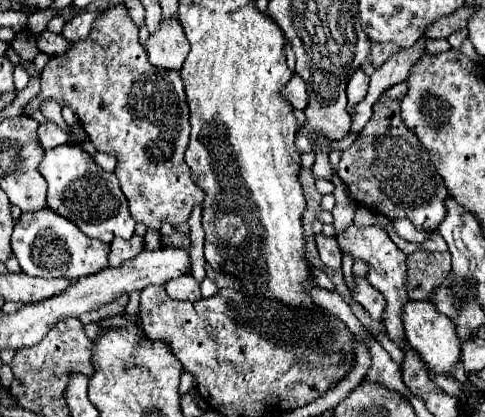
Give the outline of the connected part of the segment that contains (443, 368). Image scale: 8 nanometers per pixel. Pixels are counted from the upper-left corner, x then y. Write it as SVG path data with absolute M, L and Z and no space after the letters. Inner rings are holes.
M408 301L402 311L402 323L406 341L420 353L422 361L436 373L444 377L452 377L456 363L460 361L460 341L452 327L452 321L446 315L436 313L430 301Z

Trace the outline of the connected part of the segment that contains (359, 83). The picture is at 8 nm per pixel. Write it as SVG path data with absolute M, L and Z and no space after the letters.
M358 69L352 75L352 79L348 81L348 89L346 89L346 93L348 93L348 115L350 117L354 115L354 107L366 97L366 91L368 91L368 75L362 69Z

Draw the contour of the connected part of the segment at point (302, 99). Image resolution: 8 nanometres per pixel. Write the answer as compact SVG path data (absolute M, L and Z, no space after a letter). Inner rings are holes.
M292 75L288 87L284 87L284 95L286 99L292 103L294 109L304 109L308 105L308 91L306 91L306 85L302 81L300 75Z

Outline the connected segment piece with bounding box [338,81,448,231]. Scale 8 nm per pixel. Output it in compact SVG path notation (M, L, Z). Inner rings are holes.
M398 83L382 93L374 105L374 115L360 131L358 139L348 147L338 165L338 177L348 187L352 199L362 207L386 215L390 219L410 219L418 229L436 231L446 217L444 199L448 191L430 163L428 151L420 155L420 139L404 125L400 117L400 99L406 95L408 83ZM420 171L424 171L424 203L420 203Z

